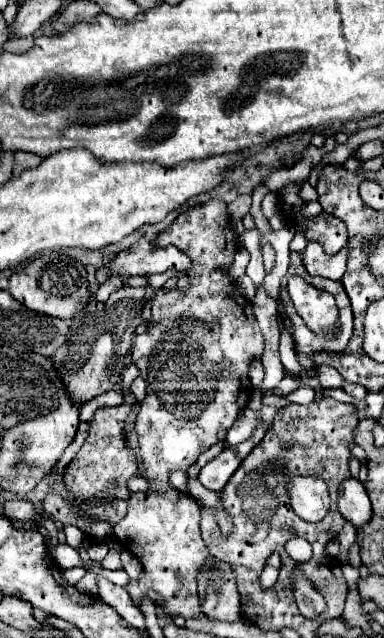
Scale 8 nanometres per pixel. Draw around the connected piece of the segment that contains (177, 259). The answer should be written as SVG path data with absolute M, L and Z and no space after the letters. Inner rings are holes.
M141 240L133 246L133 250L119 252L111 264L97 270L97 280L89 284L89 294L95 298L97 284L107 280L109 274L121 274L121 276L137 276L137 274L157 274L165 272L169 268L175 268L179 272L185 272L191 268L191 258L177 250L175 246L153 246L149 240Z

